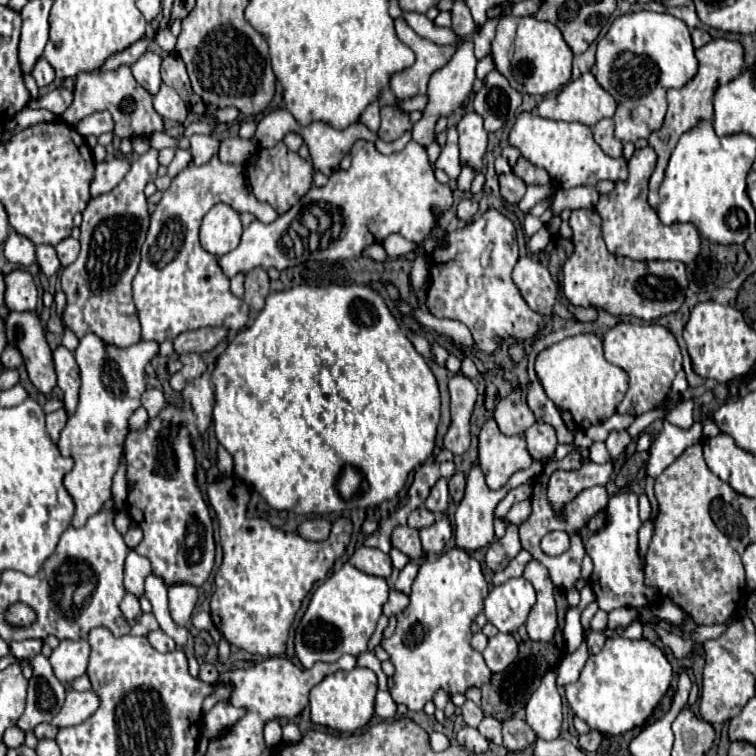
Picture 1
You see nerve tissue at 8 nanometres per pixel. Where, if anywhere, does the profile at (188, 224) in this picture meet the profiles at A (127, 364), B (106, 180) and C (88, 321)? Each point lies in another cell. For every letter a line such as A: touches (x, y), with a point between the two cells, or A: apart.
A: touches (152, 340)
B: apart
C: touches (135, 275)

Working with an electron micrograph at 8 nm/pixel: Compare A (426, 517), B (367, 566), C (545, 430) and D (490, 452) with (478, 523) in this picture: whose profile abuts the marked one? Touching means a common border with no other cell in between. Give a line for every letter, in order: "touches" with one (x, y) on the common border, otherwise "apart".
A: apart
B: apart
C: touches (541, 458)
D: touches (506, 482)

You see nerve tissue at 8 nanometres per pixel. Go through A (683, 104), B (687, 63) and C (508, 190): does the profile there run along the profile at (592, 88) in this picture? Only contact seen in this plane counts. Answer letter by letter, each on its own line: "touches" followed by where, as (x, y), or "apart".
A: apart
B: touches (607, 92)
C: apart

